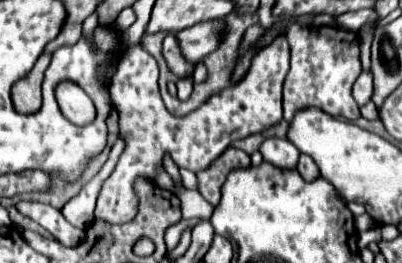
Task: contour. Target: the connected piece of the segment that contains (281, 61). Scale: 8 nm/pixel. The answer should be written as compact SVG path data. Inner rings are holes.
M282 35L254 57L250 71L246 73L246 77L240 83L230 85L220 95L214 95L198 111L194 111L186 117L176 117L165 109L161 98L158 86L159 67L156 59L148 51L144 51L140 45L126 49L124 57L118 61L118 69L112 77L112 87L110 87L112 101L120 113L120 133L126 137L126 151L122 153L112 175L102 185L102 191L98 195L98 205L94 211L94 221L102 219L110 225L122 225L122 223L132 221L138 215L138 195L134 191L134 181L138 177L152 181L154 167L162 165L162 157L166 153L172 157L172 161L178 167L198 173L198 171L210 167L210 163L214 163L214 159L218 159L218 155L222 155L222 151L226 151L226 147L230 147L232 141L244 139L254 133L262 133L264 129L278 125L282 121L282 83L284 83L288 69L290 69L290 49L288 49L286 37Z

